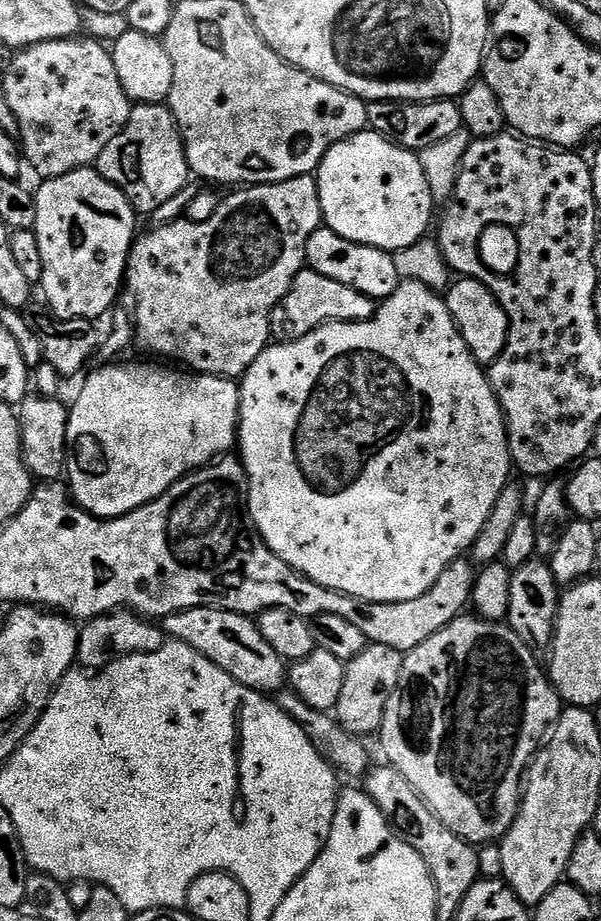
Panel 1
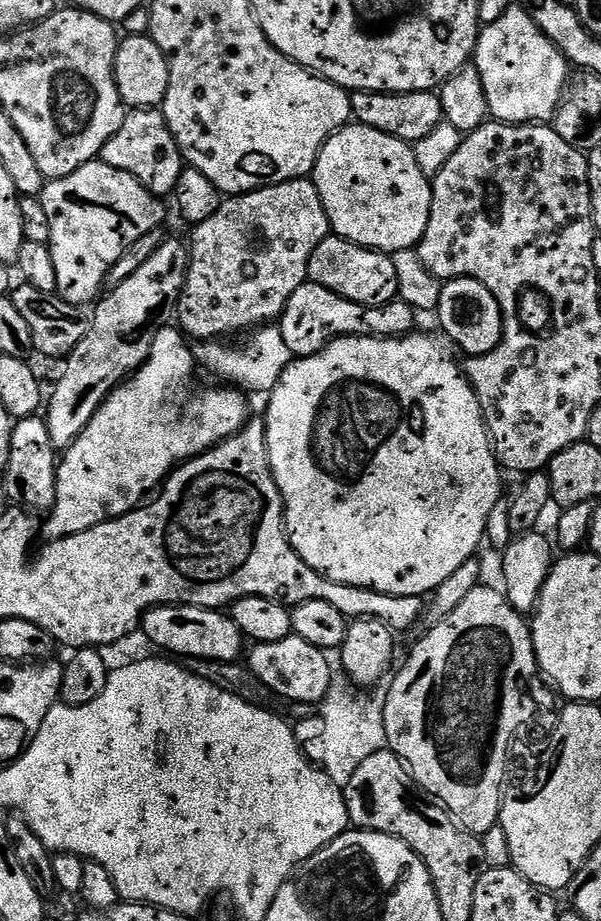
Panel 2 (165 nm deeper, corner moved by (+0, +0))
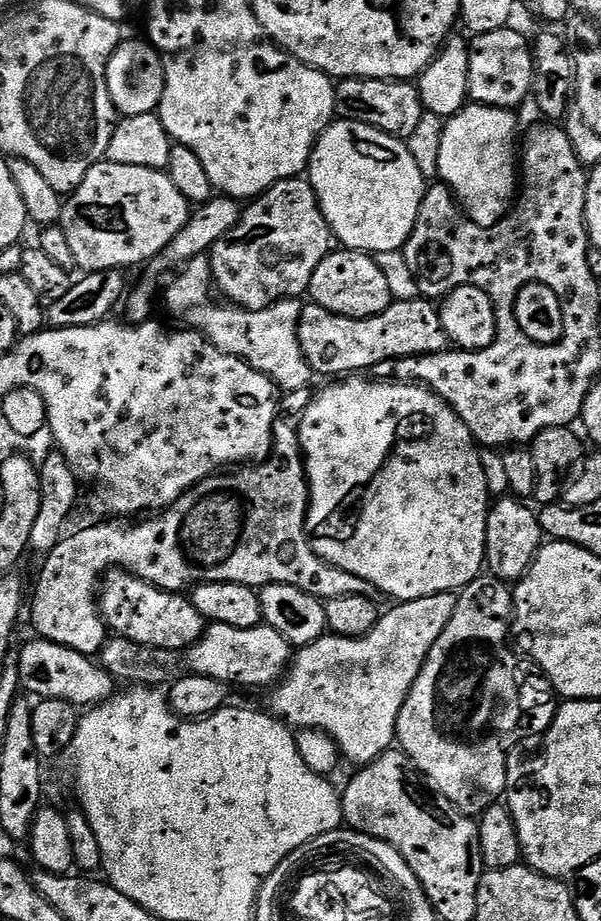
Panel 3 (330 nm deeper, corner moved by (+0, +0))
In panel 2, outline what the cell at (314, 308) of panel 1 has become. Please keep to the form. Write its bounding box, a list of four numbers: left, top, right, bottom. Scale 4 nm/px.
[278,282,417,357]

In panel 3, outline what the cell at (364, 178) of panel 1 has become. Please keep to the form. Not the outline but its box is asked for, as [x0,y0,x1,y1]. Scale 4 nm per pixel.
[306,119,426,254]

